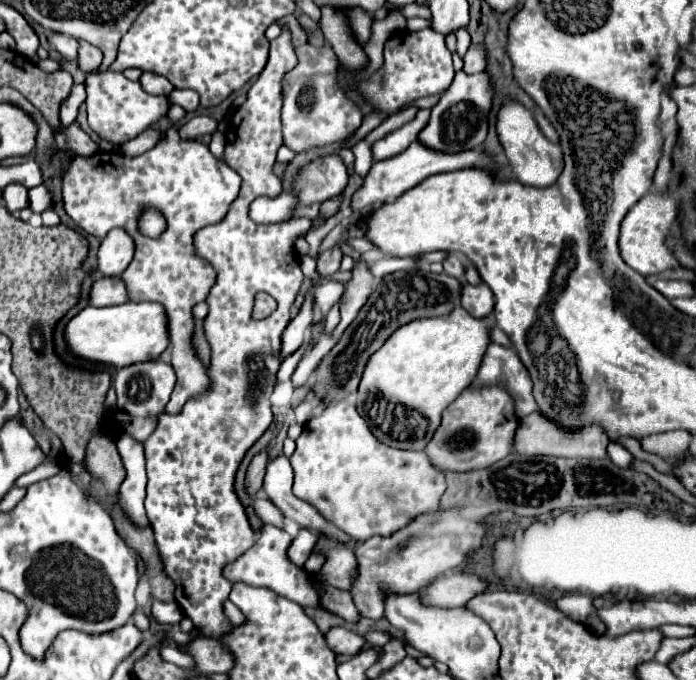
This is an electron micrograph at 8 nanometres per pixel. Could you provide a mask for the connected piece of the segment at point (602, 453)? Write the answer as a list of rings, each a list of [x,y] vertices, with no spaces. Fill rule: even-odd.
[[[534,412],[524,418],[520,418],[520,428],[516,428],[516,440],[514,440],[514,452],[520,456],[564,456],[564,458],[608,458],[606,452],[608,436],[602,428],[590,426],[576,432],[566,432],[564,428],[558,428],[556,424],[542,418],[542,414]]]

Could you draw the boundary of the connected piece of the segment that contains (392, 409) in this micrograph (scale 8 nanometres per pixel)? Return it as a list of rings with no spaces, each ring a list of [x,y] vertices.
[[[462,306],[454,308],[452,316],[414,320],[398,328],[366,364],[358,388],[360,416],[380,442],[400,450],[422,450],[438,428],[442,410],[470,386],[488,344],[484,320],[472,318]]]

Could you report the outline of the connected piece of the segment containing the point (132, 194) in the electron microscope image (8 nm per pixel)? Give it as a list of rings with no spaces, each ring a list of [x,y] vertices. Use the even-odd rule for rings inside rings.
[[[170,128],[160,144],[156,144],[152,150],[148,150],[136,158],[126,158],[120,152],[96,152],[94,156],[88,156],[88,158],[74,156],[70,170],[68,170],[68,176],[64,176],[62,196],[64,196],[66,214],[84,232],[98,236],[98,238],[104,238],[112,228],[124,228],[134,238],[134,242],[136,242],[134,260],[130,262],[130,268],[126,268],[124,274],[120,276],[126,284],[128,300],[130,302],[158,302],[164,306],[164,312],[168,312],[168,334],[170,334],[170,342],[174,346],[172,366],[174,366],[174,372],[178,378],[176,388],[172,392],[172,398],[166,406],[168,414],[178,414],[188,398],[192,398],[192,396],[204,392],[204,388],[208,388],[206,368],[194,356],[194,350],[190,344],[190,334],[192,334],[192,326],[194,326],[192,306],[196,302],[202,302],[208,296],[216,274],[214,274],[214,268],[206,260],[202,260],[194,254],[192,236],[196,230],[200,230],[208,224],[216,224],[226,216],[228,206],[238,196],[240,182],[242,182],[240,176],[232,168],[228,168],[228,164],[216,160],[212,156],[212,152],[208,150],[208,146],[204,146],[198,140],[180,140],[176,128]],[[146,204],[152,204],[158,210],[162,210],[168,220],[168,228],[158,240],[146,238],[138,232],[138,214]]]

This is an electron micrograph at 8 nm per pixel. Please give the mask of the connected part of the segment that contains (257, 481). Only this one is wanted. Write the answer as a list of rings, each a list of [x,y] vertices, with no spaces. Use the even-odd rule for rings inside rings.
[[[260,452],[252,458],[250,466],[248,466],[248,472],[246,472],[246,492],[254,498],[260,488],[262,488],[262,478],[264,478],[264,466],[266,466],[266,452]]]

